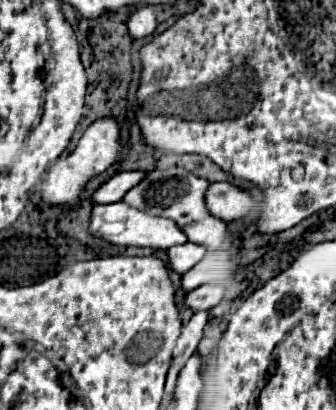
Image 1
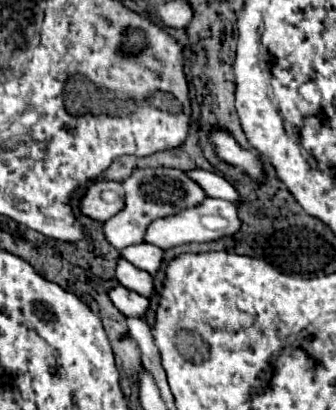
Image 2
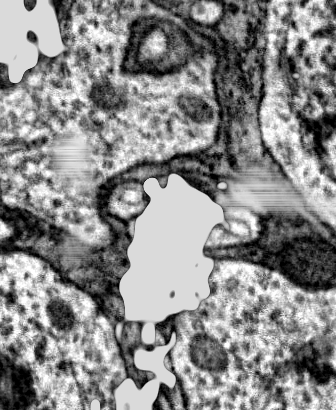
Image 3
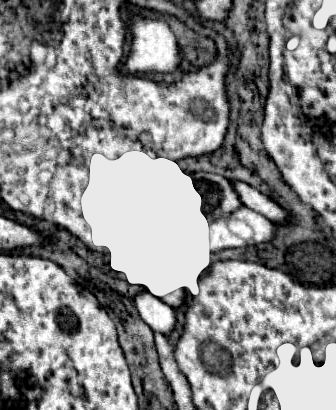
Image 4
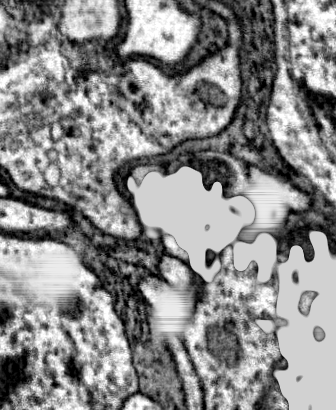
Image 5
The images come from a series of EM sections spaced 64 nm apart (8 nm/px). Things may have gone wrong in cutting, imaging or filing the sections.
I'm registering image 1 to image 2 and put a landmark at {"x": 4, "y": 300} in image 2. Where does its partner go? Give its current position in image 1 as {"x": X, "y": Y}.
{"x": 320, "y": 295}

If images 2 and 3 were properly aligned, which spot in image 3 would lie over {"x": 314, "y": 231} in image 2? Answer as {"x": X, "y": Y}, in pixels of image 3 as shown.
{"x": 328, "y": 241}

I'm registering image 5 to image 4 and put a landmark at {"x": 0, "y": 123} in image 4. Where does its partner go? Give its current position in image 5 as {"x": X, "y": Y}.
{"x": 1, "y": 101}

